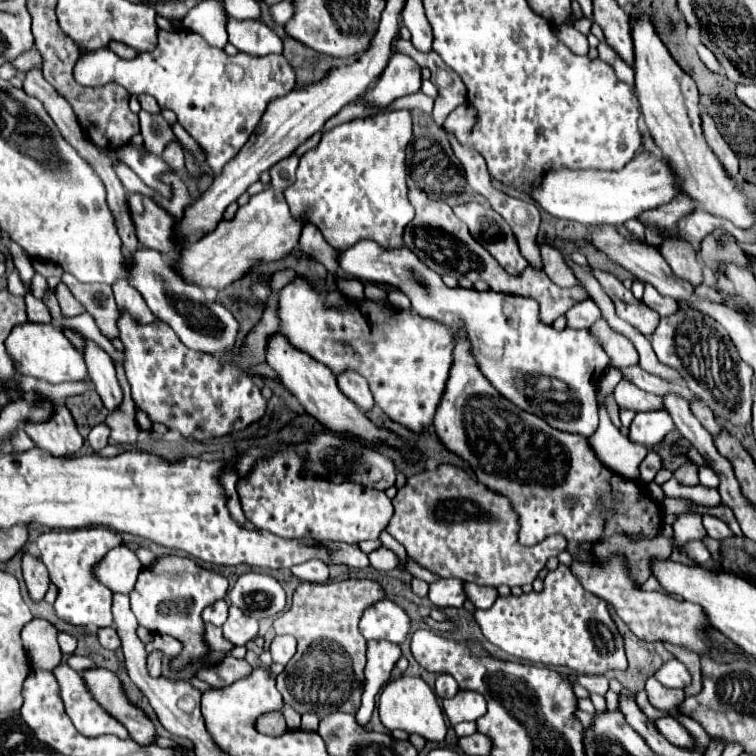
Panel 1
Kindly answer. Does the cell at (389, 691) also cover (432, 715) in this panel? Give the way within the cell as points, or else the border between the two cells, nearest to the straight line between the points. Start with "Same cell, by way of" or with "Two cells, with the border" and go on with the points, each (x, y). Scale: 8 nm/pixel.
Same cell, by way of (411, 696)

